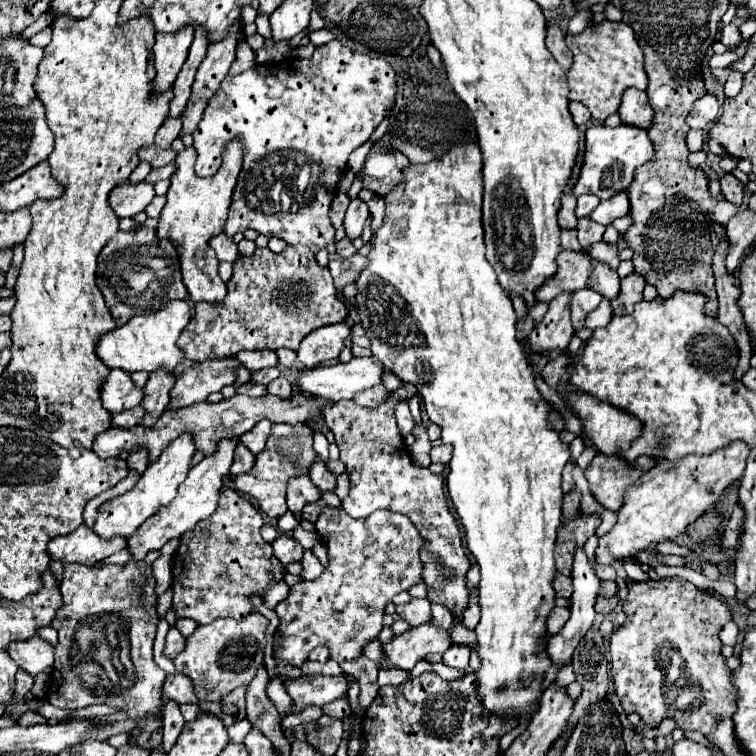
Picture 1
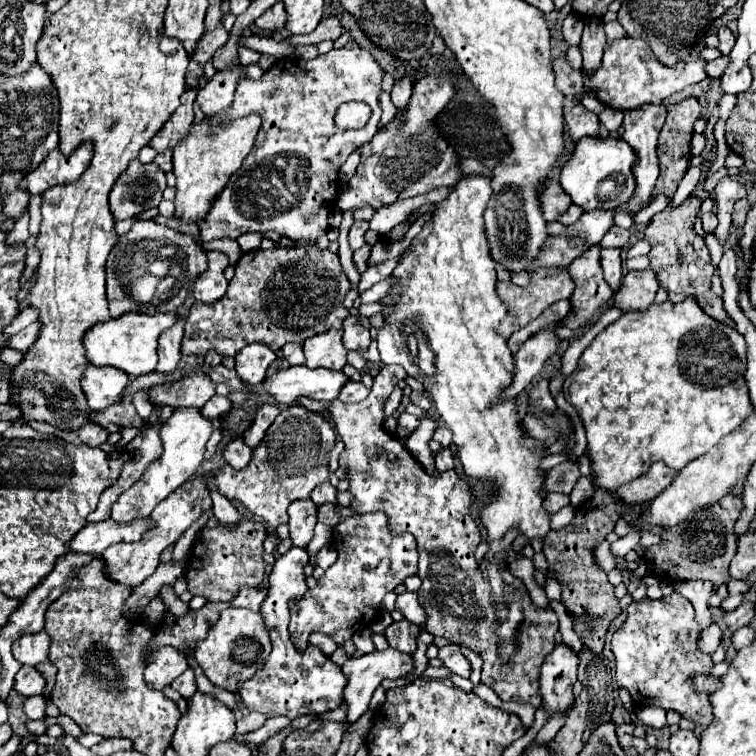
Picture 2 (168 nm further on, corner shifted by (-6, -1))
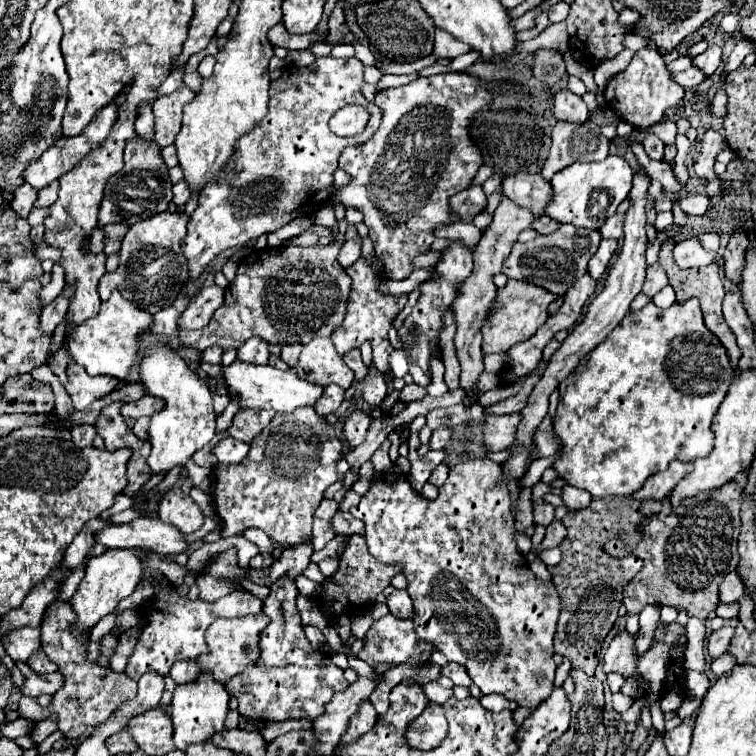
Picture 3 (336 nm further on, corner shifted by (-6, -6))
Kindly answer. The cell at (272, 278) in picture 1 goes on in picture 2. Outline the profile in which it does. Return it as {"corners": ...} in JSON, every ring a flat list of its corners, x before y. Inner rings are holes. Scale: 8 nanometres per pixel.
{"corners":[[275,247,271,251,249,251,235,265,235,277,229,281,227,293,209,305,193,303,185,321,185,335,181,341,181,355,205,357,211,349,221,357,235,357,247,343,263,343,271,351,279,351,285,343,303,343,309,337,329,331,331,327,341,329,343,319,349,315,343,301,349,293,351,283,341,269,339,257,331,251,319,251,317,247]]}

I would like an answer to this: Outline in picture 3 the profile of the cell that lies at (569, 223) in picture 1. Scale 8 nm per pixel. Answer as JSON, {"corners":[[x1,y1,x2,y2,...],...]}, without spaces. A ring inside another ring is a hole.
{"corners":[[519,172,519,174,507,176,501,188,503,188,503,194,515,204,531,208,533,216,543,214,547,202,551,200,551,184,543,180,539,174]]}

